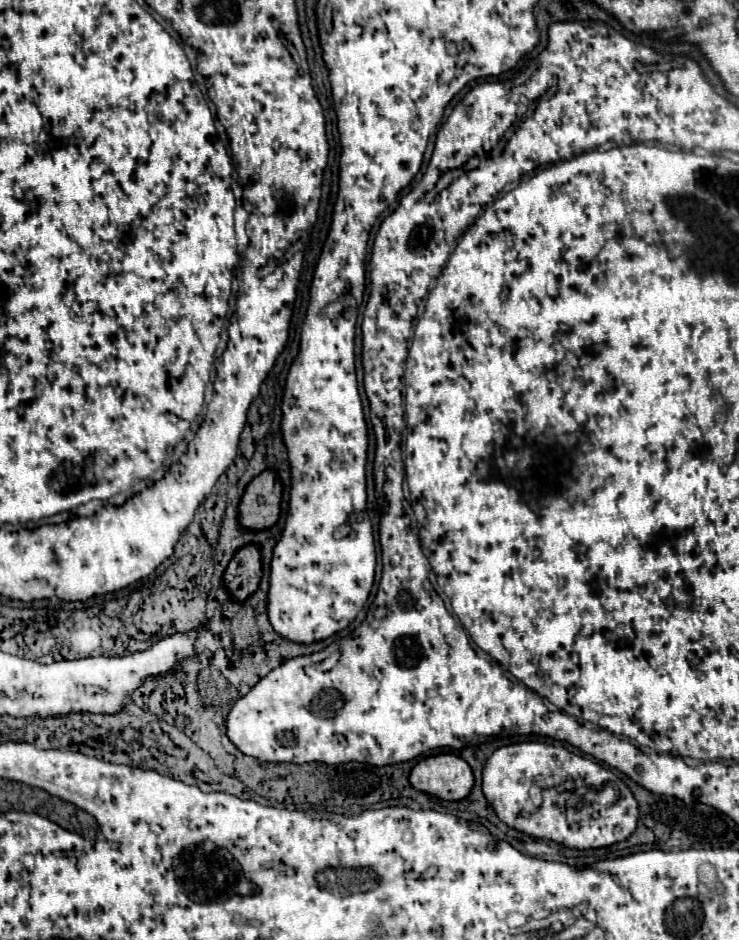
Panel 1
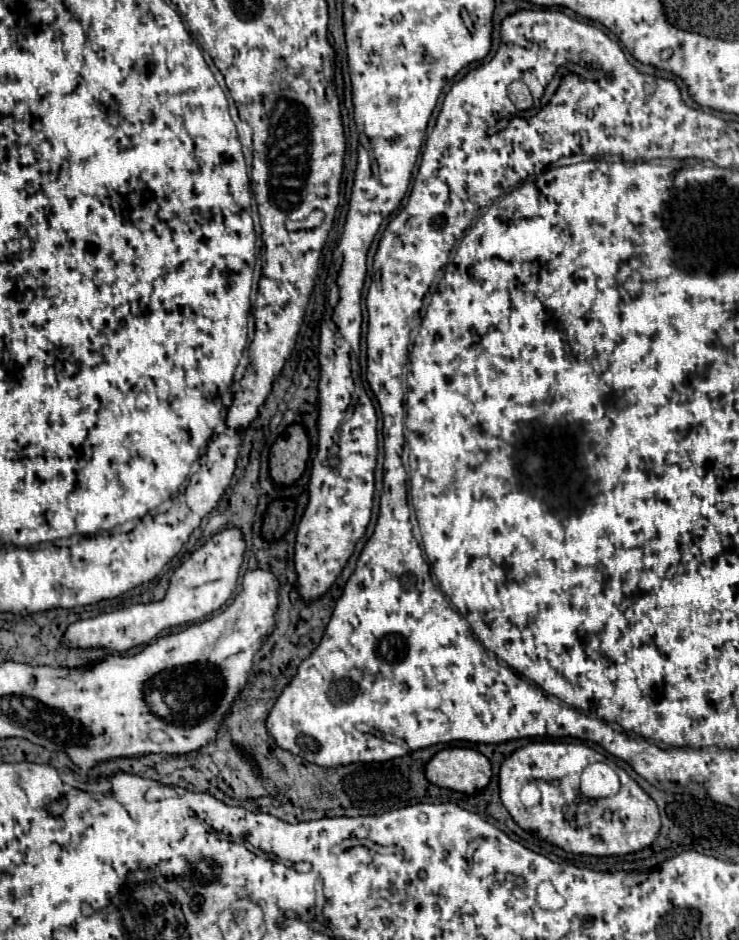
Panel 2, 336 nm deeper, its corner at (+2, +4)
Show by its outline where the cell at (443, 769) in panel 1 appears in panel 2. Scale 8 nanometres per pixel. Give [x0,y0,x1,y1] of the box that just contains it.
[425,748,491,794]

